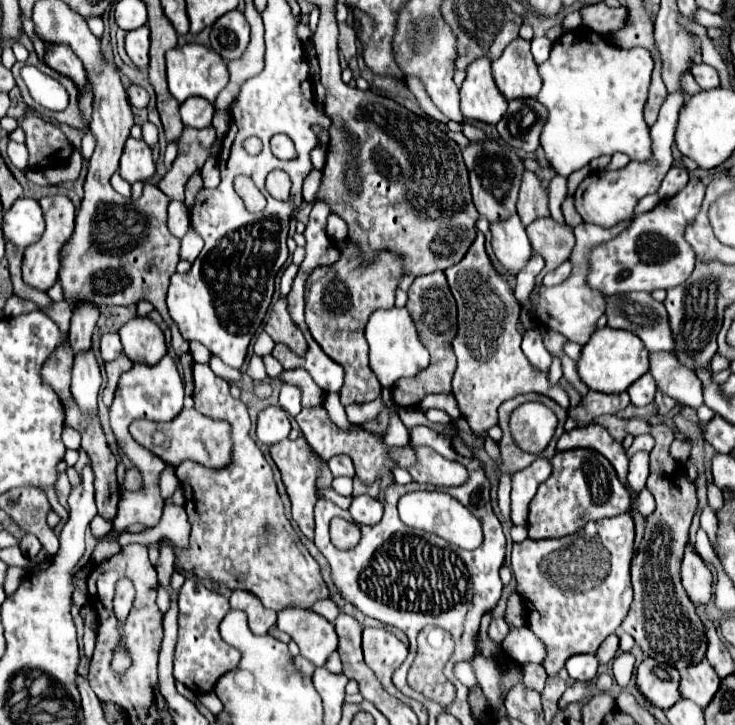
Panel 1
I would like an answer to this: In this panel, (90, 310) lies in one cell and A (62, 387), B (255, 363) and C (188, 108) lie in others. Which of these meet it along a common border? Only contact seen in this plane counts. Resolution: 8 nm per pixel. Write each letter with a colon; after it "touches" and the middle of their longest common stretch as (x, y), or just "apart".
A: touches (70, 348)
B: apart
C: apart

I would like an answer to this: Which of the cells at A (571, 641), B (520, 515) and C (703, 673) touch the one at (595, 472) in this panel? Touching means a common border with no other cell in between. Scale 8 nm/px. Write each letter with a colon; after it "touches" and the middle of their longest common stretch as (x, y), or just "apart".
A: touches (579, 528)
B: touches (536, 491)
C: apart

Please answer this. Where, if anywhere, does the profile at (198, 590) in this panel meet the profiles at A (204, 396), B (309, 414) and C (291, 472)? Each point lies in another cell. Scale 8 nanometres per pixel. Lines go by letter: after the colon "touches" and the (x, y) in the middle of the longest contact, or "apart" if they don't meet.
A: touches (195, 578)
B: apart
C: apart

